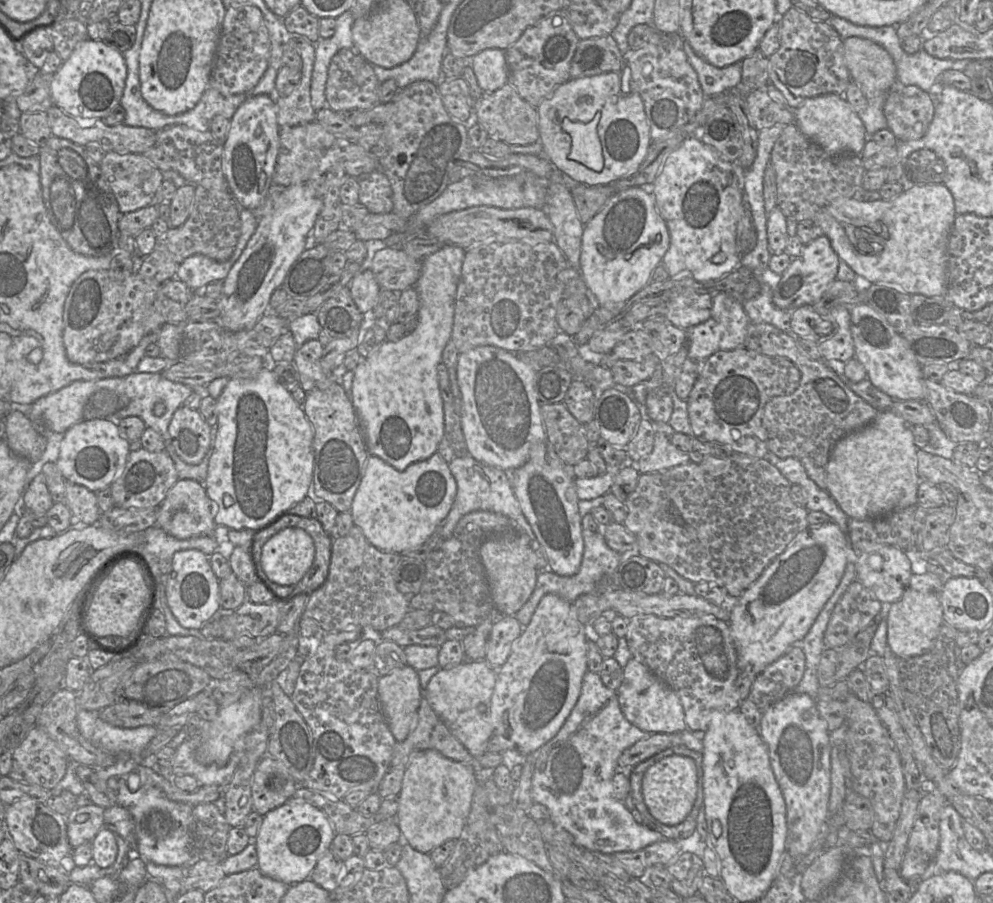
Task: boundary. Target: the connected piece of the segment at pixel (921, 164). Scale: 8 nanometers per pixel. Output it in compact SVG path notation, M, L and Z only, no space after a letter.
M929 149L912 152L905 161L906 174L918 185L943 183L946 165L941 157Z

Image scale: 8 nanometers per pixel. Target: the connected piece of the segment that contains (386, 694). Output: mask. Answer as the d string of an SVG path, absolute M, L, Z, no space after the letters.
M406 665L378 679L381 712L397 742L404 741L417 724L421 702L418 673Z

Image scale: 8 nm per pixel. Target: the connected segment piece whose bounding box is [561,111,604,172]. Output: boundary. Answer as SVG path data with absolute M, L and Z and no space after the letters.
M598 111L590 122L572 121L565 117L562 129L571 138L571 146L567 158L573 163L584 165L600 172L604 167L602 146L597 134L597 125L601 112Z

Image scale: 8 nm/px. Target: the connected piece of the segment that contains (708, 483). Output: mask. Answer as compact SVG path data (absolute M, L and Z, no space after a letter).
M736 453L724 459L708 456L701 463L689 462L654 473L640 474L635 490L624 502L628 514L623 525L635 535L637 539L636 551L640 556L670 566L682 577L693 583L706 581L718 584L727 591L731 597L731 603L733 603L759 578L774 558L785 550L792 539L809 526L807 522L808 510L793 502L790 497L790 487L790 482L765 458L750 458Z

